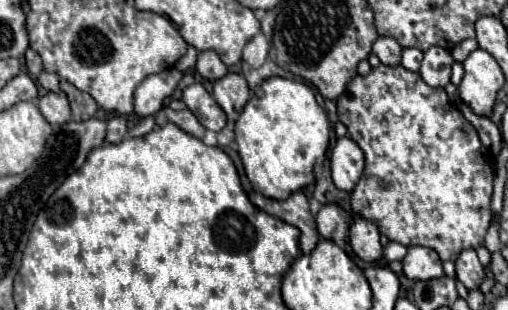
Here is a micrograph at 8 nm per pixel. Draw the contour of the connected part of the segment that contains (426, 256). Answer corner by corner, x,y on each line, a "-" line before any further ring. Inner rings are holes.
424,246
408,248
408,254
402,260
402,266
404,266
406,278
410,280
432,280
444,274
438,254
432,248
424,248

